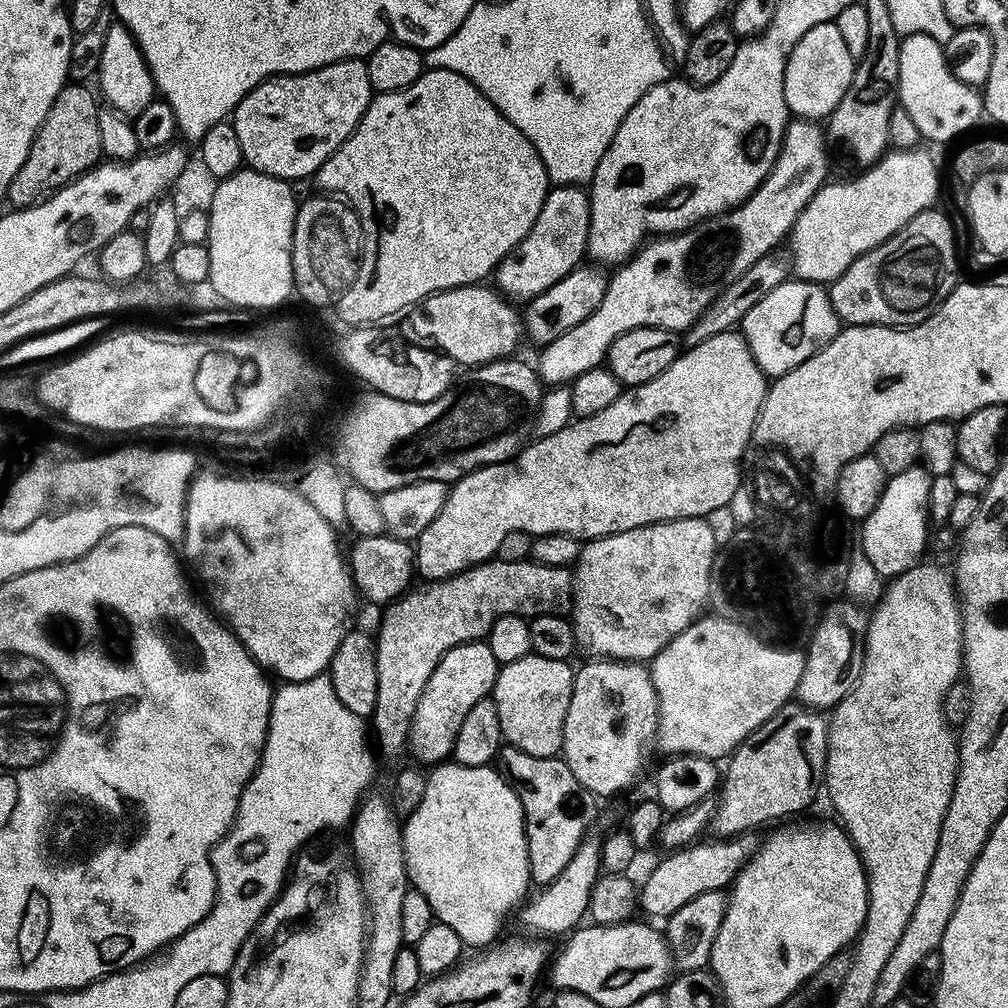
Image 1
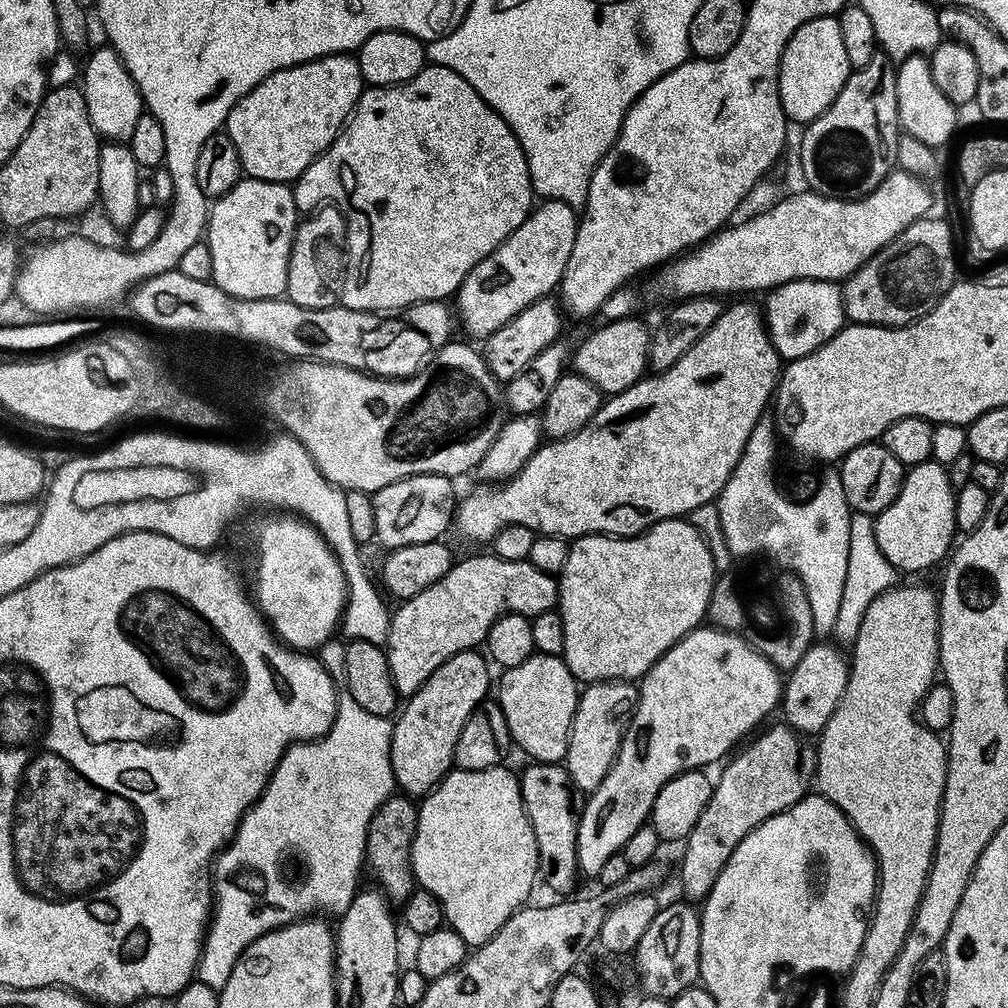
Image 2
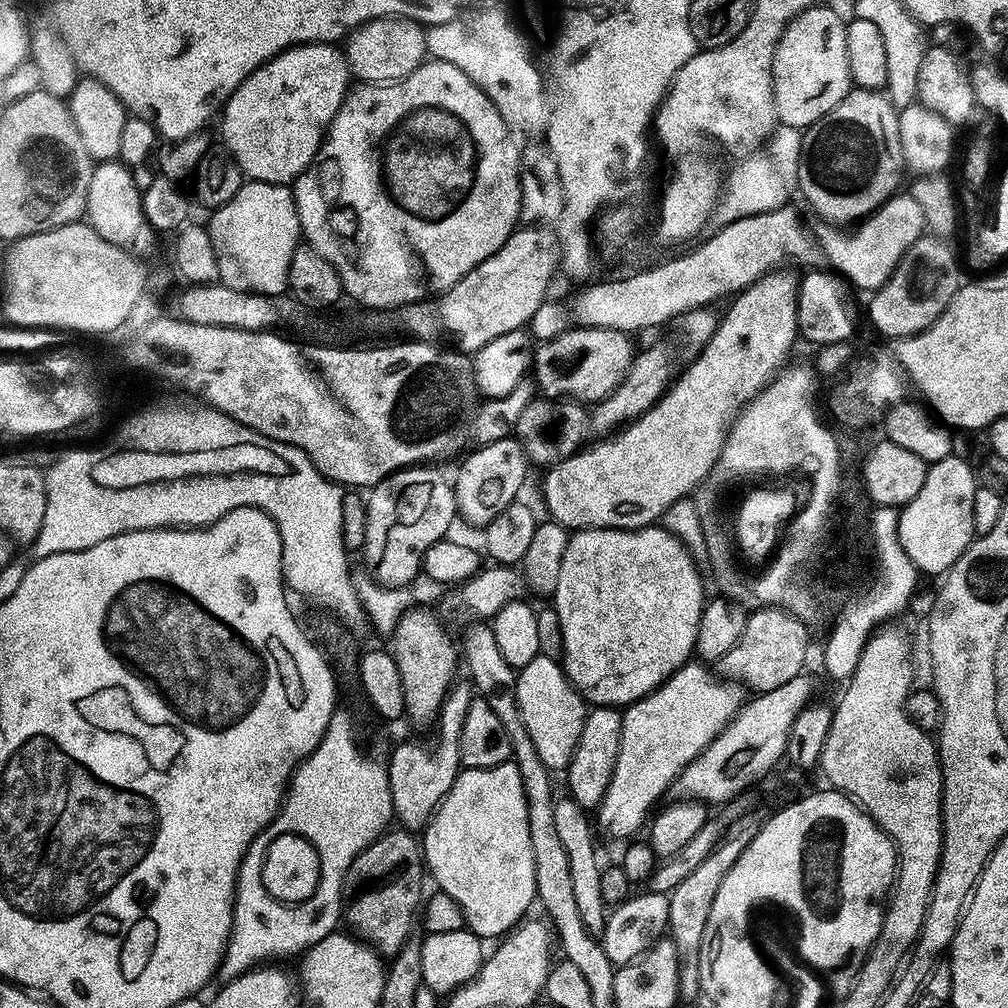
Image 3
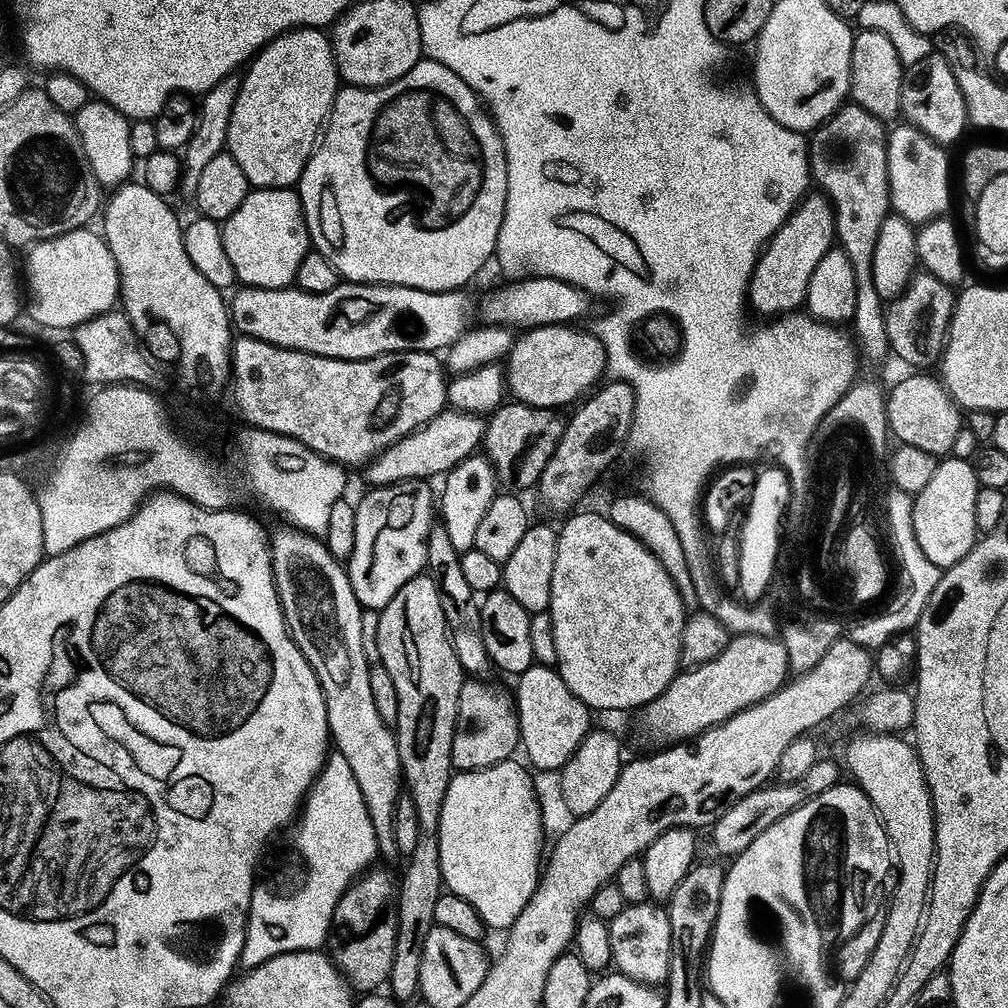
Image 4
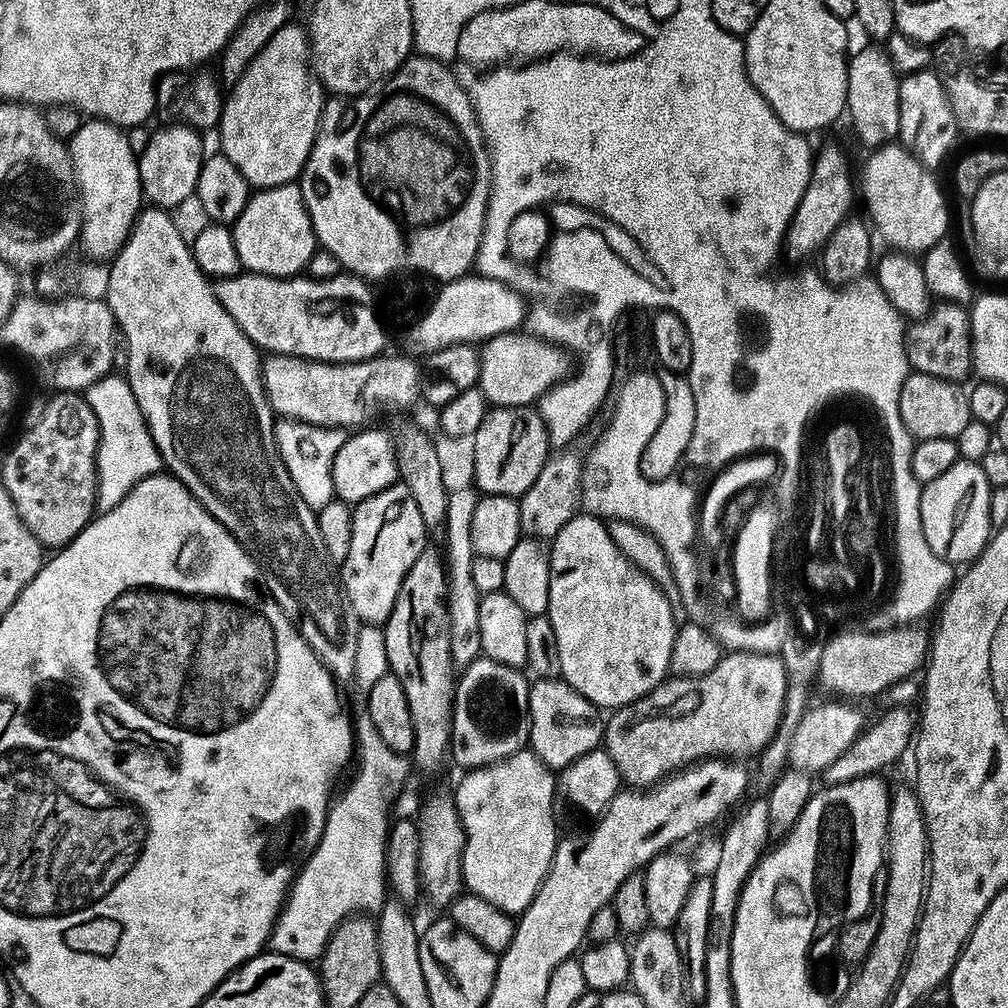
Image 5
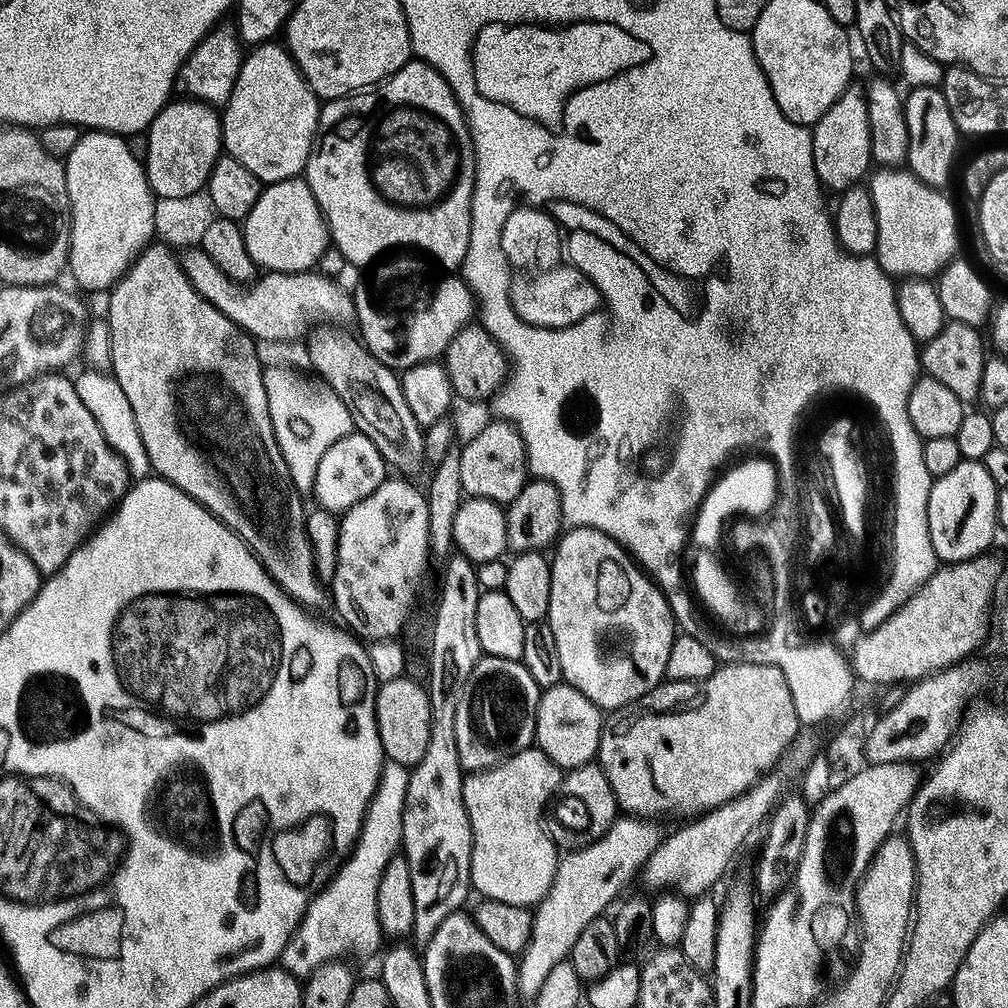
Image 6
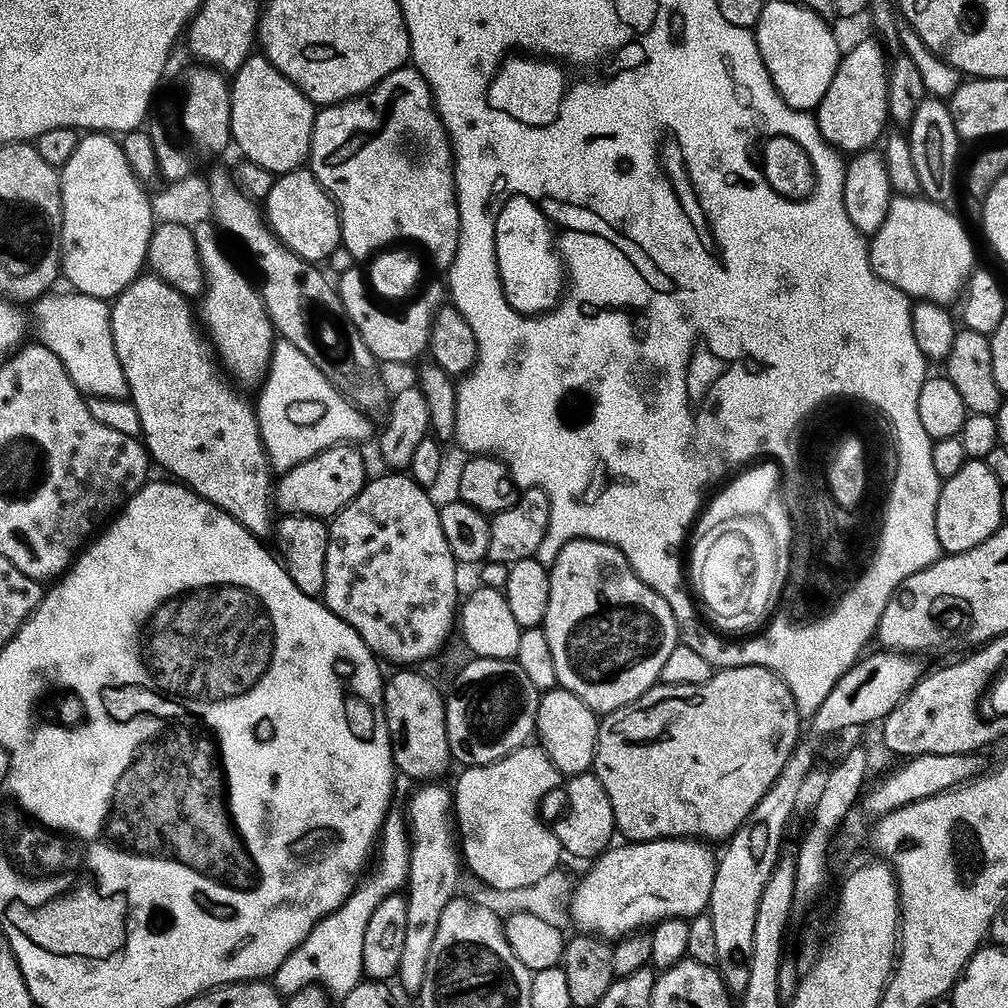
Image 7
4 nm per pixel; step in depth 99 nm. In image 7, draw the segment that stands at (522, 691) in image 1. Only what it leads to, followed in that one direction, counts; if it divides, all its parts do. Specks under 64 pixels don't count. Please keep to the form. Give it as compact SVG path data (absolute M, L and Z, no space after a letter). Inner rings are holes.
M559 686L543 693L536 715L536 731L539 747L554 762L554 766L565 777L576 776L579 772L589 771L596 753L597 713L593 712L575 692ZM540 736L540 740L539 740Z

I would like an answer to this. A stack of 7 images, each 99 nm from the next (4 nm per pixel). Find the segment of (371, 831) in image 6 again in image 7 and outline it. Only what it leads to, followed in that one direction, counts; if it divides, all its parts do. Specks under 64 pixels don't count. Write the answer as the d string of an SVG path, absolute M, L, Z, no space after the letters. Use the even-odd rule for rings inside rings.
M393 806L389 808L388 817L384 819L384 827L380 829L378 855L374 860L377 868L373 867L357 883L352 894L346 898L346 902L342 902L342 906L335 908L329 916L323 916L310 930L308 937L289 954L286 962L278 966L274 974L274 987L281 997L290 997L311 984L319 985L332 998L342 998L350 994L350 990L354 990L354 986L360 983L364 976L362 942L370 914L384 898L397 893L407 885L411 853L405 809Z

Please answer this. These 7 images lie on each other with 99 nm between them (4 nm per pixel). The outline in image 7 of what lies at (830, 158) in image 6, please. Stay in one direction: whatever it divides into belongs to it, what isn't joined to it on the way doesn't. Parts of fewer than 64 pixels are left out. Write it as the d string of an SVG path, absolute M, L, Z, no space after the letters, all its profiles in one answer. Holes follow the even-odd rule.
M875 39L872 40L860 40L849 52L847 49L841 55L840 64L836 67L836 73L830 82L830 90L826 90L822 102L814 109L820 137L841 154L855 154L871 149L875 145L872 143L876 139L877 143L885 135L890 124L888 115L888 65L890 60L887 55L884 57L883 50L879 48L881 45Z

